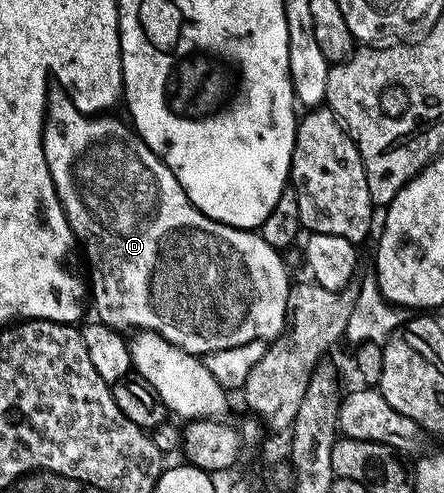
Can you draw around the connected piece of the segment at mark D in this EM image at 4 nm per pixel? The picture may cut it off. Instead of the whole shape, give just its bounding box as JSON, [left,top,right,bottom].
[43,89,291,357]

